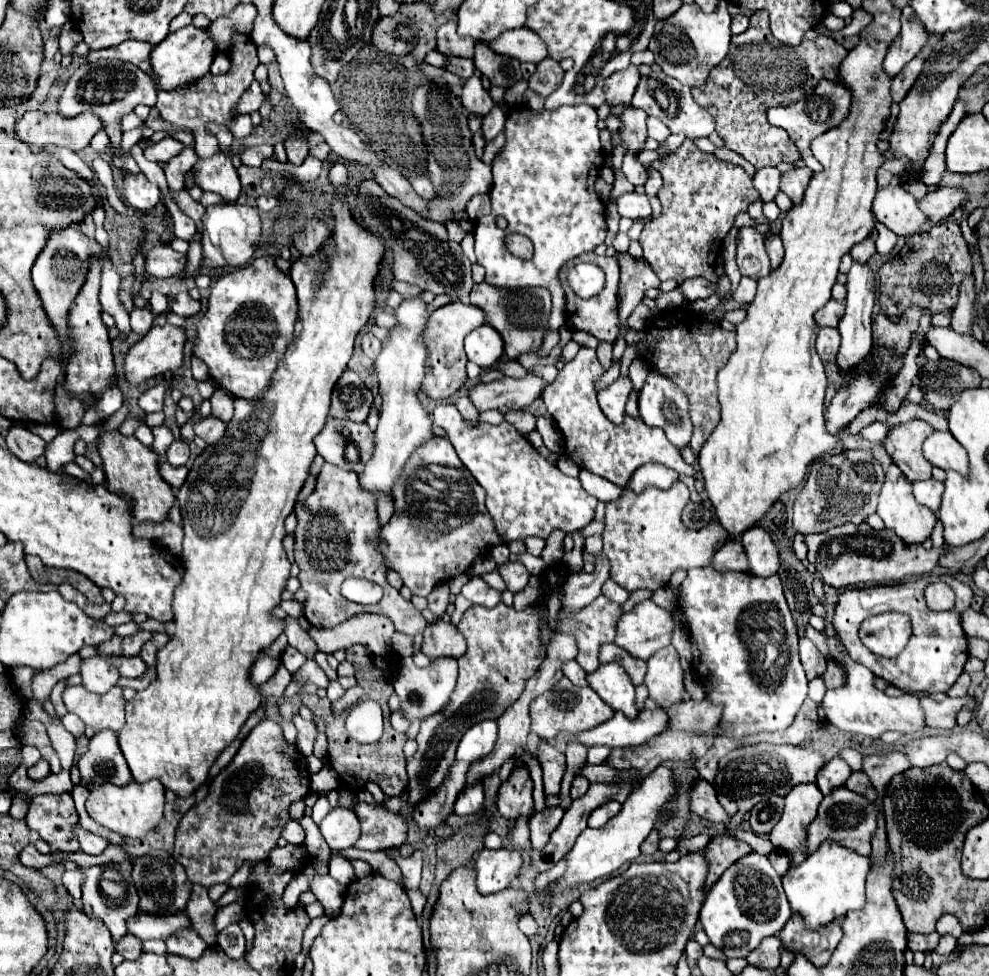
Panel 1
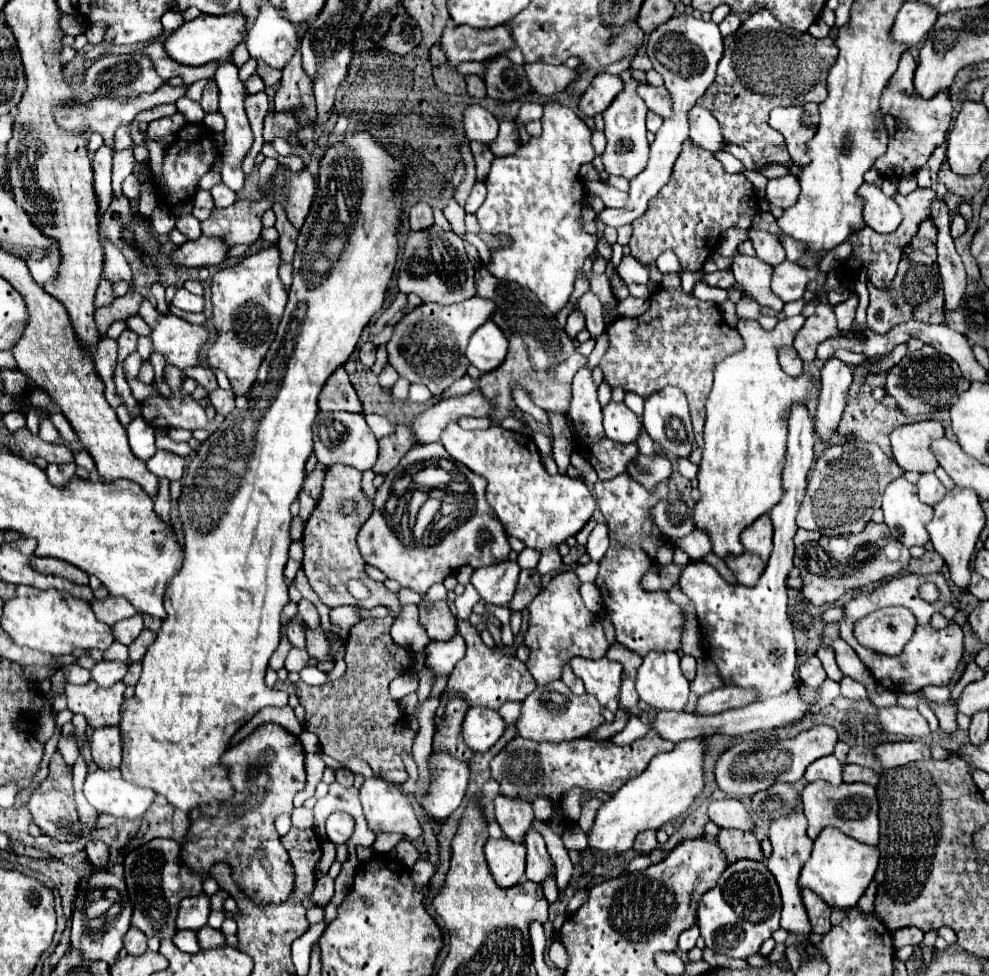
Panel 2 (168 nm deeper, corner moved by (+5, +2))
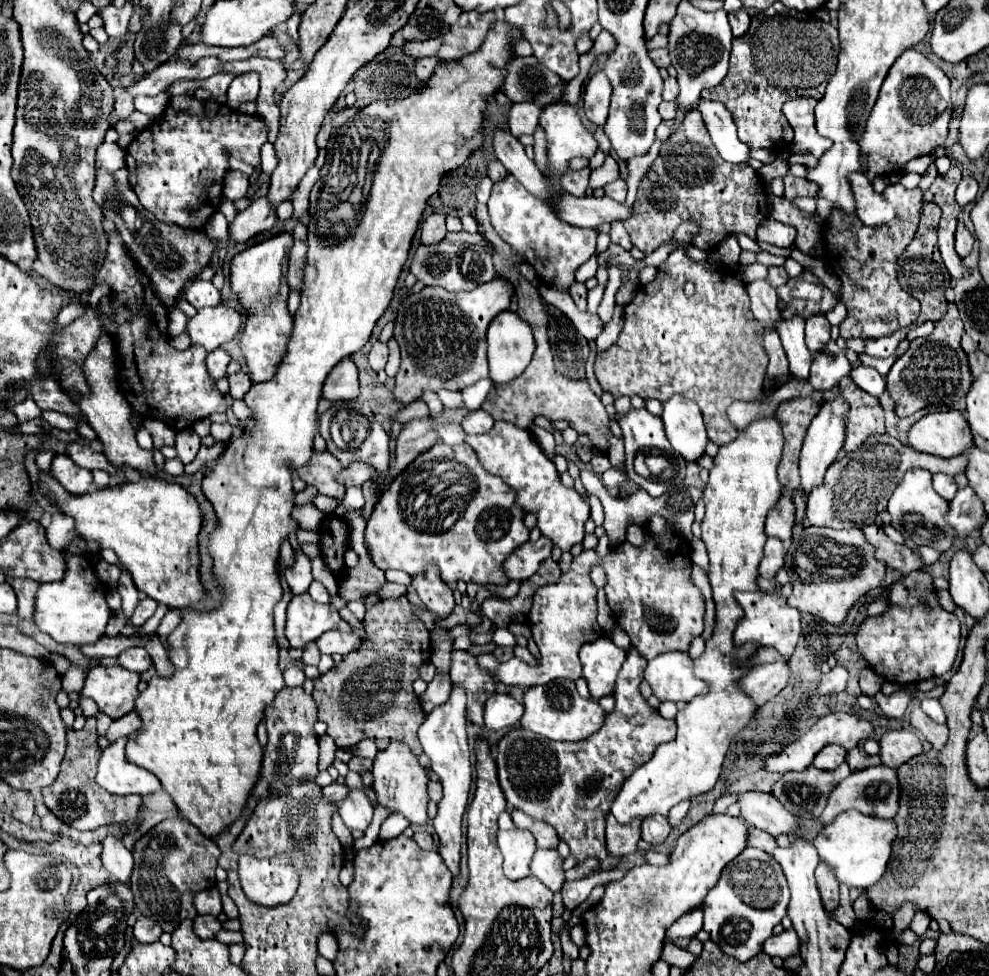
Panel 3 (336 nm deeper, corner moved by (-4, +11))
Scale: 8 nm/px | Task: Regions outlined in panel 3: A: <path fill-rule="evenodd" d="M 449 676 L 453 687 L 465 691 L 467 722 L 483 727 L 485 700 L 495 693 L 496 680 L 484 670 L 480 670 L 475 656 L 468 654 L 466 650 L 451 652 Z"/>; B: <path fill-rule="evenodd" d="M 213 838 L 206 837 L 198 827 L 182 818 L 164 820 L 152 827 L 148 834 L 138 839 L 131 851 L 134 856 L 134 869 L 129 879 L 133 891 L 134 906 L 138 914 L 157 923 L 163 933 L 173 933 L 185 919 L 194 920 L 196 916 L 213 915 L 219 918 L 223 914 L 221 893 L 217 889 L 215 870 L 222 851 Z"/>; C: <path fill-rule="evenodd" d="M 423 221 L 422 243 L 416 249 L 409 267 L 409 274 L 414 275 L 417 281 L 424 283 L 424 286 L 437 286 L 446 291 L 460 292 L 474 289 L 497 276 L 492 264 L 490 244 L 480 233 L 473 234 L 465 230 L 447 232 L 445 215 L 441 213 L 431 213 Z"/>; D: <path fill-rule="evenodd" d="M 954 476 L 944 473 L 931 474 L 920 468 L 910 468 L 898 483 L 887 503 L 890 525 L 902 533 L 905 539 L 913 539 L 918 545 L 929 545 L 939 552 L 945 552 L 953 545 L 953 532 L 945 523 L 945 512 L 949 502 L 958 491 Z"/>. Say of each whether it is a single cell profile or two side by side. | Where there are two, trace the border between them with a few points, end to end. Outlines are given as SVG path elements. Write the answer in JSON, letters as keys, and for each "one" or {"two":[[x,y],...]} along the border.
{"A":"one","B":{"two":[[216,886],[204,887],[193,895],[192,902],[198,914]]},"C":{"two":[[446,231],[443,237],[435,243],[422,242]]},"D":{"two":[[933,474],[932,487],[948,502]]}}

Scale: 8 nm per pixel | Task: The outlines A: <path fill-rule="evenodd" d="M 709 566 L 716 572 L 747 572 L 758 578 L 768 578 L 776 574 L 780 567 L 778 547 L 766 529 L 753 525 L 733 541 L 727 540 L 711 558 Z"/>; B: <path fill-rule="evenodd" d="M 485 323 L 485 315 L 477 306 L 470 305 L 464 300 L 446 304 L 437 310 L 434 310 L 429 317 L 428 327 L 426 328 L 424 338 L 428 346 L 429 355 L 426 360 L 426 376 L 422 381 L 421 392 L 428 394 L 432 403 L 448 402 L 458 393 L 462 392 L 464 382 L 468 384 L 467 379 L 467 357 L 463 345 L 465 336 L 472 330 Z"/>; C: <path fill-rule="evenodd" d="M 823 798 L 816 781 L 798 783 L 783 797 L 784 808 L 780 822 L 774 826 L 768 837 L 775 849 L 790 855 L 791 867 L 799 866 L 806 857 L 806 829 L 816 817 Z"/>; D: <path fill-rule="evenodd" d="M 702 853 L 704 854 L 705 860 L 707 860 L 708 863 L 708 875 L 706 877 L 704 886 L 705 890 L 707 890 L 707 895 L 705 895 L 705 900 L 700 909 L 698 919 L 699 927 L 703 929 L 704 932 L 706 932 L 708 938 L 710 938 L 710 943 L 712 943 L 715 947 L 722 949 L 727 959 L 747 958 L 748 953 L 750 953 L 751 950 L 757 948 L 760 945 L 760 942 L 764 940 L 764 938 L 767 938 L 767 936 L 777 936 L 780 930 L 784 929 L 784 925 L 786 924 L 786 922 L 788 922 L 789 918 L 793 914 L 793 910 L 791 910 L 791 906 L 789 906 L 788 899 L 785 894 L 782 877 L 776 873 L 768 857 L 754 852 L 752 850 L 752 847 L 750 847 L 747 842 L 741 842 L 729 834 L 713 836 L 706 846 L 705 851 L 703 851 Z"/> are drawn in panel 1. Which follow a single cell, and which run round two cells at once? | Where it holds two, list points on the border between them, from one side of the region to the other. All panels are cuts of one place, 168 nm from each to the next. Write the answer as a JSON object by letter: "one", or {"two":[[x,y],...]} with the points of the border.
{"A":{"two":[[738,539],[747,560],[747,571]]},"B":"one","C":"one","D":{"two":[[753,851],[745,853],[734,861],[708,890]]}}

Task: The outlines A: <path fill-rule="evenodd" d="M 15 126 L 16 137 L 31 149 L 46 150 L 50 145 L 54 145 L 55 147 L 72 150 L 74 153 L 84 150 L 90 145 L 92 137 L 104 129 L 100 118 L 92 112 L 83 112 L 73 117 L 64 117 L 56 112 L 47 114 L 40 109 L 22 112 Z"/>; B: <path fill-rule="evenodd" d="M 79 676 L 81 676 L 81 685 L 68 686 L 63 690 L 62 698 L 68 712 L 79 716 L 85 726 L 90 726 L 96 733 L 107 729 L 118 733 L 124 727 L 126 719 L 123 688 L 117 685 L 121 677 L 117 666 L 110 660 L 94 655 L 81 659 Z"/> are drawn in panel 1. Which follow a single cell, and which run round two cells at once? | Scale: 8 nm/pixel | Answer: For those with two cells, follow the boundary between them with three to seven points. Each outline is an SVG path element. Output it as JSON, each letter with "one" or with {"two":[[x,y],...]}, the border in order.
{"A":"one","B":{"two":[[80,685],[93,693],[104,693],[116,685]]}}

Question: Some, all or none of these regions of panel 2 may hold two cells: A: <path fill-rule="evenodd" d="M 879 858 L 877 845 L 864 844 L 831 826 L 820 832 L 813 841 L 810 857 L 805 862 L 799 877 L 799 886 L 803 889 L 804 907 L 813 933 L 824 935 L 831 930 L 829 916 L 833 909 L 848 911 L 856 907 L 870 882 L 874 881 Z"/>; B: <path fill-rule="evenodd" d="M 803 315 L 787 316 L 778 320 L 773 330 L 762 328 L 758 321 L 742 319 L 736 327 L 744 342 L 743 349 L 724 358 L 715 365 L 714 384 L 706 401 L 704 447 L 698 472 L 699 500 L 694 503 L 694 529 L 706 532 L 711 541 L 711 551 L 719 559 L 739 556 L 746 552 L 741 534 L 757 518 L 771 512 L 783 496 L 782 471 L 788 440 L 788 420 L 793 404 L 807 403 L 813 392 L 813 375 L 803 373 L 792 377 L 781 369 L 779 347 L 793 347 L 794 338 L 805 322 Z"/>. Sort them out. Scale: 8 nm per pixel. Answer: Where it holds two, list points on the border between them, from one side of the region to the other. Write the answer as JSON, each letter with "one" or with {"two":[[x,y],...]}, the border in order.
{"A":{"two":[[803,890],[806,888],[811,889],[832,909]]},"B":"one"}

